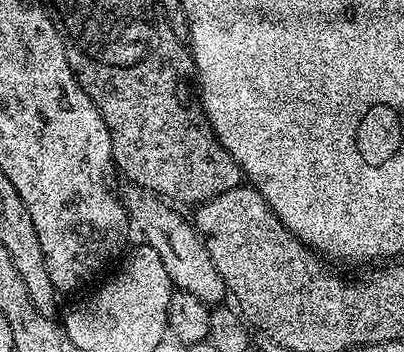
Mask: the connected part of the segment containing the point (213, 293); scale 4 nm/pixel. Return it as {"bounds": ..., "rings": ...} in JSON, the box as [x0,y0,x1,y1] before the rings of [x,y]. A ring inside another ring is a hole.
{"bounds":[123,187,226,307],"rings":[[[129,187],[129,190],[123,193],[123,204],[130,222],[145,236],[142,237],[144,244],[153,247],[163,259],[163,265],[167,269],[167,275],[170,276],[170,283],[174,290],[195,295],[195,299],[199,299],[210,307],[216,307],[226,300],[225,284],[219,271],[215,271],[215,263],[211,263],[211,255],[200,233],[190,222],[188,225],[176,213],[178,210],[172,204],[136,187]]]}

